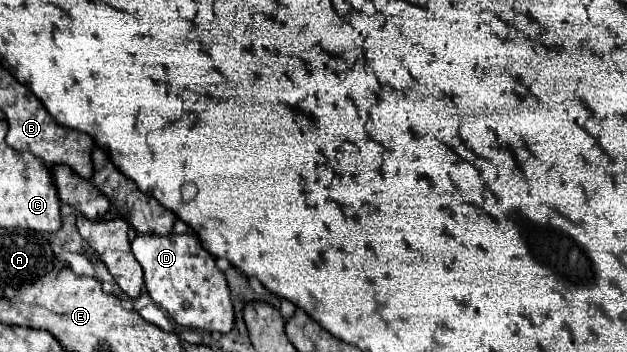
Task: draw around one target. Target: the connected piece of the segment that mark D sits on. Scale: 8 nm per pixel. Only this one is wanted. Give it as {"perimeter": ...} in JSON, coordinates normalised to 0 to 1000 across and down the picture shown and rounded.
{"perimeter":[[[309,662],[300,668],[220,668],[211,685],[211,719],[230,764],[230,804],[242,855],[293,929],[332,946],[364,946],[373,929],[373,872],[357,776],[344,759],[341,730],[322,702]]]}

